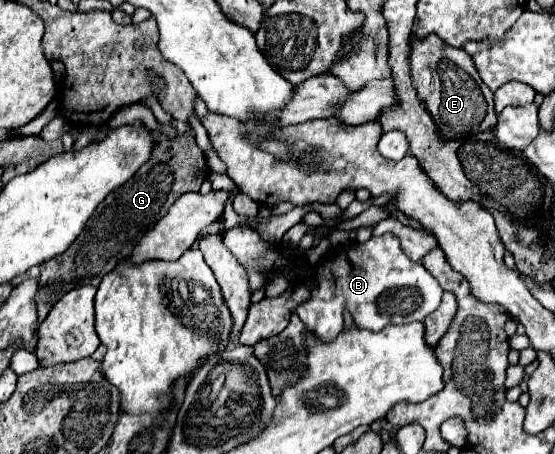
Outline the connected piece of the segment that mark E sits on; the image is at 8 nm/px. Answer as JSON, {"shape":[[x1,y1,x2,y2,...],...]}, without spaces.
{"shape":[[430,35,426,39,412,39,410,69,418,97,432,115,440,139,452,141,466,133,482,133,496,127,492,91,482,83,468,53,448,47,436,35]]}

